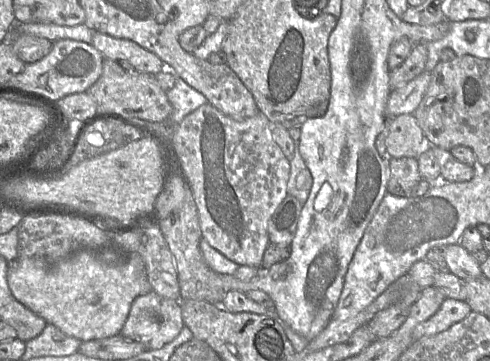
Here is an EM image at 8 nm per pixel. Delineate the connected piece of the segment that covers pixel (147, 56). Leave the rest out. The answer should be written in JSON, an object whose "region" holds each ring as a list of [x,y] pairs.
{"region":[[[95,32],[91,45],[104,58],[127,61],[136,71],[141,73],[156,76],[164,69],[167,69],[157,55],[129,39],[114,38],[101,32]]]}

